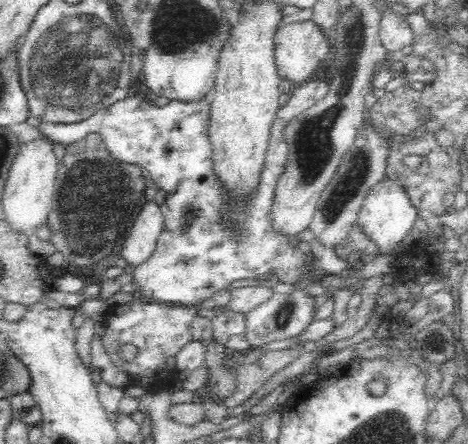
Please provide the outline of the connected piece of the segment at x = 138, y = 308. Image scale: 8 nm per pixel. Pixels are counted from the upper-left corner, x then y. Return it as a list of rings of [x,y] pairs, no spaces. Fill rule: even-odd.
[[[135,298],[127,304],[113,306],[105,316],[103,325],[105,335],[102,343],[111,363],[122,373],[127,373],[131,377],[147,378],[148,385],[161,380],[159,374],[172,376],[176,381],[176,374],[167,366],[167,358],[176,354],[189,342],[193,341],[190,331],[190,324],[193,317],[197,315],[198,306],[169,305],[156,301],[147,301],[142,298]],[[119,344],[134,344],[138,348],[138,355],[131,364],[121,360],[117,355]]]

